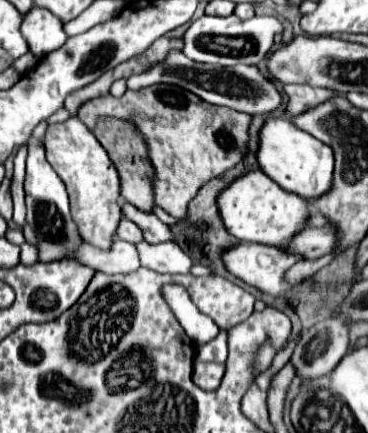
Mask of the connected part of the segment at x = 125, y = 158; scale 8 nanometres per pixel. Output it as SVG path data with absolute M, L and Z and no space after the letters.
M114 117L98 119L92 133L98 137L100 145L106 149L106 153L110 155L110 159L112 159L116 171L118 171L118 177L120 177L120 195L128 203L136 205L138 209L150 211L152 205L154 205L154 199L152 199L154 169L152 169L152 163L148 159L148 151L146 151L146 143L144 143L142 135L136 133L136 129L130 123L114 119Z

